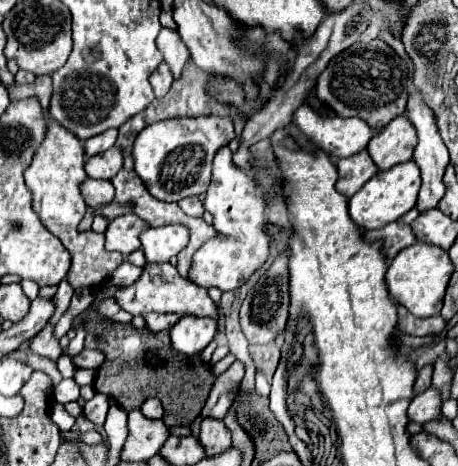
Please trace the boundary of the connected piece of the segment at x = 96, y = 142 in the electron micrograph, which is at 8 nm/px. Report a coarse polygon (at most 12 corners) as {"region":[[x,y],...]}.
{"region":[[117,129],[105,133],[85,141],[85,157],[113,147],[117,139]]}

